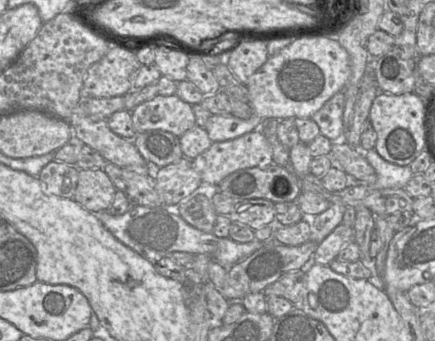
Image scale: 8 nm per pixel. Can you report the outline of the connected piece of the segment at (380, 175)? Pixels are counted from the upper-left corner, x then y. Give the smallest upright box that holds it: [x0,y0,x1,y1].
[365,148,414,189]

